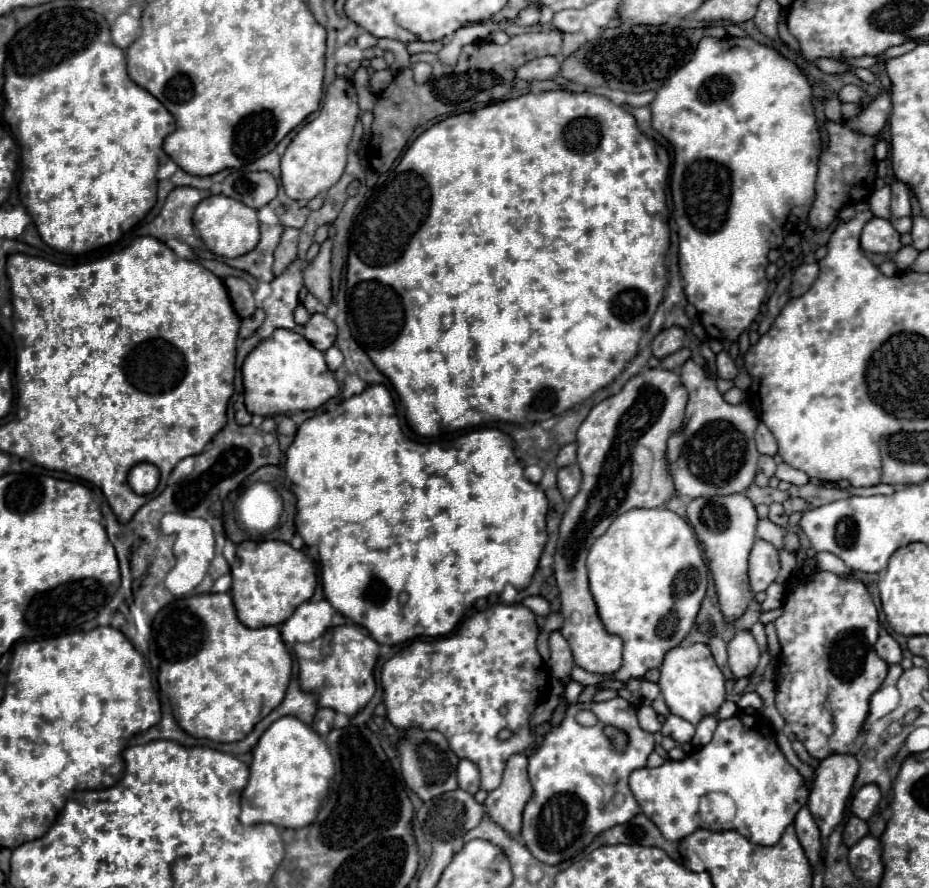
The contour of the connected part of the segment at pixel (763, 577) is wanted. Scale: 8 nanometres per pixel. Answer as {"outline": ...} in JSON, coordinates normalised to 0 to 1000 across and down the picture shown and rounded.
{"outline":[[[815,607],[806,627],[806,652],[811,668],[823,666],[839,648],[839,620],[821,607]]]}

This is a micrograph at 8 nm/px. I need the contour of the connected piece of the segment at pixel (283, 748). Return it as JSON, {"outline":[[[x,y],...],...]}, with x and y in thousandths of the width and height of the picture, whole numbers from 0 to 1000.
{"outline":[[[320,807],[298,810],[272,843],[268,882],[259,893],[259,927],[294,927],[298,931],[324,934],[339,925],[346,902],[361,873],[358,852],[350,834]]]}

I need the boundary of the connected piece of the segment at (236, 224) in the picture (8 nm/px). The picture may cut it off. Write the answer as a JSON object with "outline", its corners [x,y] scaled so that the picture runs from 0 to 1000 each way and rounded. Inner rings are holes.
{"outline":[[[227,220],[227,222],[219,224],[210,235],[208,251],[210,251],[214,267],[221,271],[221,276],[238,289],[264,287],[279,271],[277,238],[268,235],[266,231],[259,231],[259,226],[251,226],[249,222],[242,222],[242,220]]]}

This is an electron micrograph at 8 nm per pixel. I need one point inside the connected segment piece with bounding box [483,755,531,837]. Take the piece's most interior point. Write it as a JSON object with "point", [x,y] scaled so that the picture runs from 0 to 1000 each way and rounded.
{"point":[543,907]}

